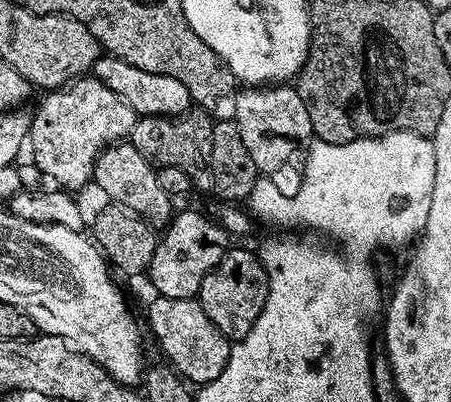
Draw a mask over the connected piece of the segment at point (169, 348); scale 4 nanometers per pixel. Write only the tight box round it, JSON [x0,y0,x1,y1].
[147,295,232,386]

